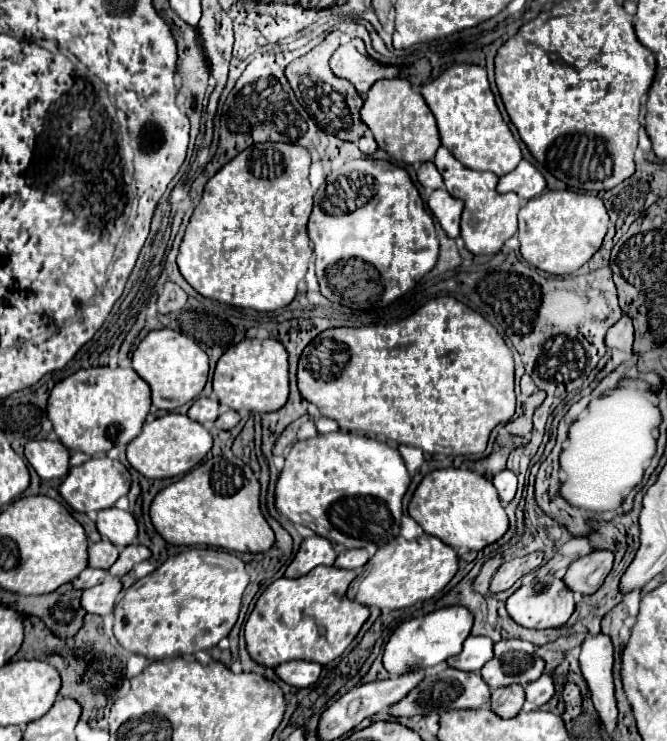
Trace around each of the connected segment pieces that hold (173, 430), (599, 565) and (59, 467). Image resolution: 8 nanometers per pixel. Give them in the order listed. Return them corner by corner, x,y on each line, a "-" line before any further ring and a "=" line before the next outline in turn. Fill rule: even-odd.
165,414
155,418
151,424
145,424
139,438
127,446
129,464
141,472
145,478
175,478
191,468
195,468
207,452
213,448
213,436
199,422
183,414
=
593,550
591,554
575,560
563,582
579,594
593,594
599,590
607,574
611,572
613,566
613,552
611,550
=
31,440
25,446
25,458
43,480
53,480
67,476
71,452
61,442

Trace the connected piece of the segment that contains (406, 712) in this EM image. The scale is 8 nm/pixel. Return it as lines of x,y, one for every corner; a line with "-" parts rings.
445,668
437,674
425,676
419,682
419,686
415,686
415,690
411,690
401,702
397,702
395,706
389,706
387,714
395,720
401,720
401,718
421,718
421,716
429,716
429,714
445,714
449,710
481,708
489,702
489,696
491,696
491,690
479,674
475,674
475,672
467,674
467,672
461,672
455,668

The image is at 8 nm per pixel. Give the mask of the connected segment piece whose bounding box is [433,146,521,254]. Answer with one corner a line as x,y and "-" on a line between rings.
445,146
437,150
433,162
445,180
447,192
465,204
461,214
461,238
465,240
465,248
473,254
497,254
503,242
517,232
517,212
521,208
521,198
515,192
499,194
495,174
477,172
463,166

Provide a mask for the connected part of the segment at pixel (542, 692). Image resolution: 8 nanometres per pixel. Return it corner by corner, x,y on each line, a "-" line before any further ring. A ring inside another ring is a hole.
541,676
537,682
531,682
525,686
525,702
539,708
551,700
553,692
555,692
555,688
553,688
551,676

